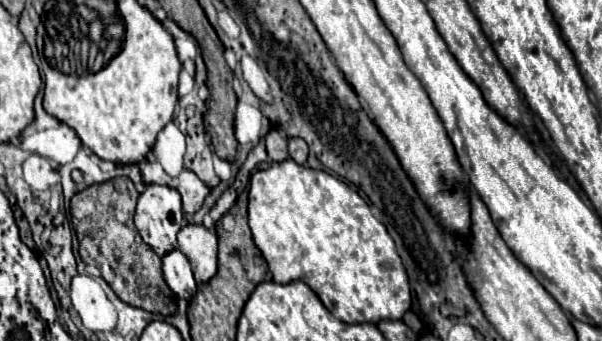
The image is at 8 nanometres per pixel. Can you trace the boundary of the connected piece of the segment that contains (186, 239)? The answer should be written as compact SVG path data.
M189 224L177 234L179 250L191 262L197 282L207 282L217 272L217 234L205 226Z

